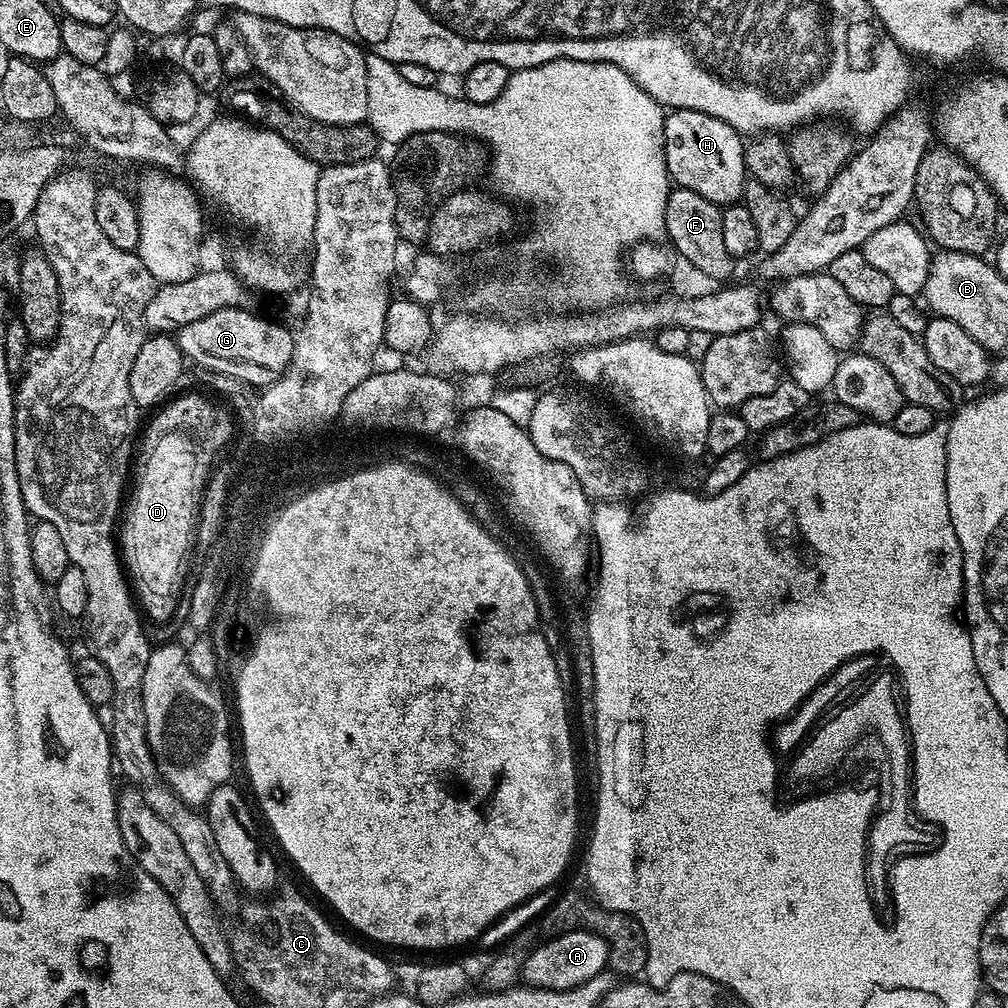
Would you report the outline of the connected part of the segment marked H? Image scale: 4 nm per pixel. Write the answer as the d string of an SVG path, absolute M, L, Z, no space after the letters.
M685 108L671 109L664 118L664 153L671 183L694 190L714 205L735 204L743 197L744 146L741 133L710 114Z

